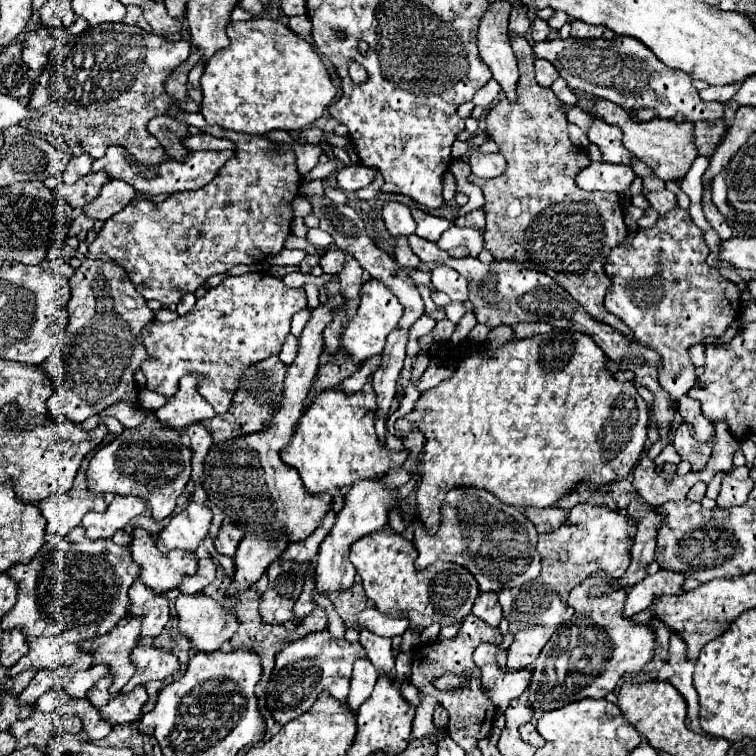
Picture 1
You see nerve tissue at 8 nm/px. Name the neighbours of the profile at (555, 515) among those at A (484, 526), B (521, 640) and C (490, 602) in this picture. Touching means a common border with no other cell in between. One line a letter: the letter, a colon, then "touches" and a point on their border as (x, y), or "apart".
A: touches (528, 519)
B: touches (556, 528)
C: apart

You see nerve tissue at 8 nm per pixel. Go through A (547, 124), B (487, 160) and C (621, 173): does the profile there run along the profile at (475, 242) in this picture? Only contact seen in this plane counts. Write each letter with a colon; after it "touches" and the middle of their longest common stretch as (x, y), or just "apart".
A: touches (484, 238)
B: apart
C: apart

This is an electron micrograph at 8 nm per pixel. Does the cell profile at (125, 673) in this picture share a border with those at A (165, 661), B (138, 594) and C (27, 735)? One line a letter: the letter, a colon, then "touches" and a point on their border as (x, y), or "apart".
A: touches (132, 663)
B: touches (140, 626)
C: apart

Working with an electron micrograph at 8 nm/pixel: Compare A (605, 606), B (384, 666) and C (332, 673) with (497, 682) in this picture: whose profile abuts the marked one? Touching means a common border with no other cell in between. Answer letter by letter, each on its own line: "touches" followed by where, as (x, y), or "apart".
A: touches (531, 678)
B: apart
C: apart

